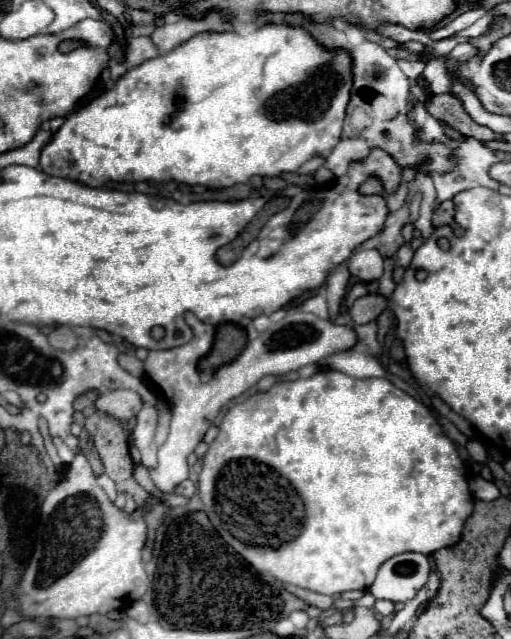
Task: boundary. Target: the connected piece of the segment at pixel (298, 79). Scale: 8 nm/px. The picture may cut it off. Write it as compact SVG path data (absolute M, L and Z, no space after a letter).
M266 23L258 27L252 35L238 35L234 31L222 31L222 33L198 33L186 43L178 45L166 55L158 55L154 59L144 61L142 65L130 69L124 77L116 81L112 89L106 90L100 97L90 101L80 111L66 117L66 123L56 131L50 142L43 148L40 155L41 168L48 175L60 175L68 177L72 181L80 181L88 187L102 187L108 181L132 183L132 181L178 181L188 185L206 185L212 189L232 187L236 183L246 183L252 175L260 177L276 177L284 171L298 171L308 159L314 155L330 155L330 151L340 141L342 123L346 105L350 101L350 89L352 89L352 57L346 49L326 49L320 45L314 35L310 35L304 27L294 27L288 23Z

